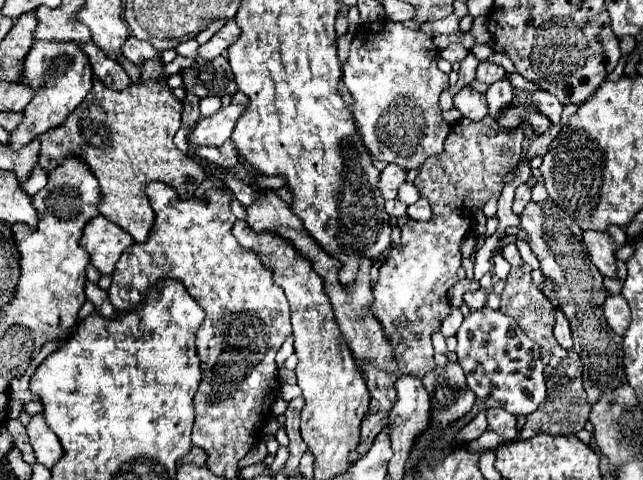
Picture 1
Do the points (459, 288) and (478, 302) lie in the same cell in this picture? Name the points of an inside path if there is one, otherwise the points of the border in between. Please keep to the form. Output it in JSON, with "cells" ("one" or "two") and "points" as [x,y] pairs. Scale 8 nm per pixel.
{"cells":"two","points":[[463,302],[463,296],[466,292],[474,292],[481,287]]}

